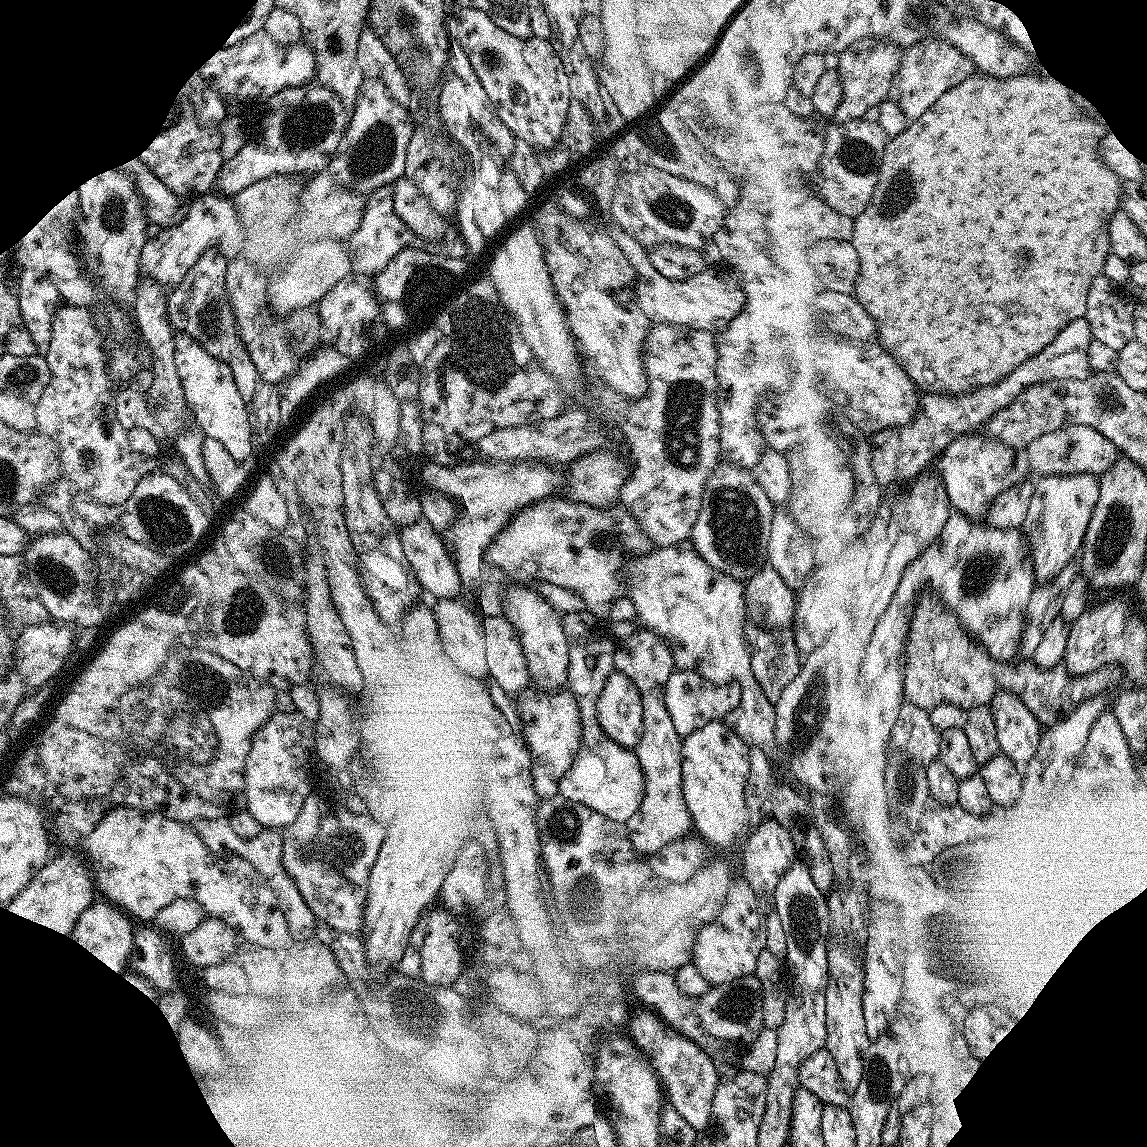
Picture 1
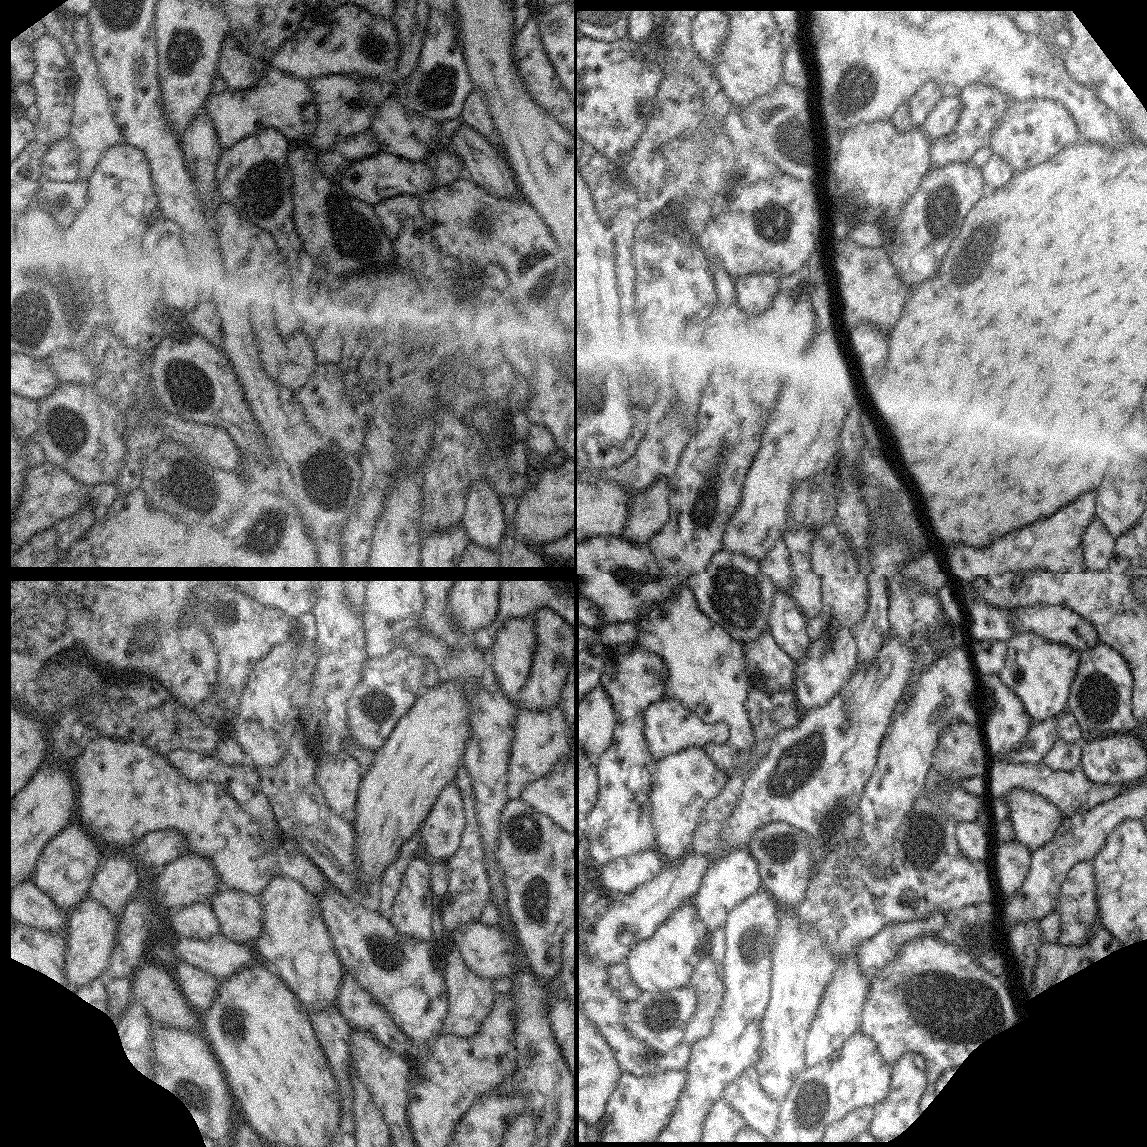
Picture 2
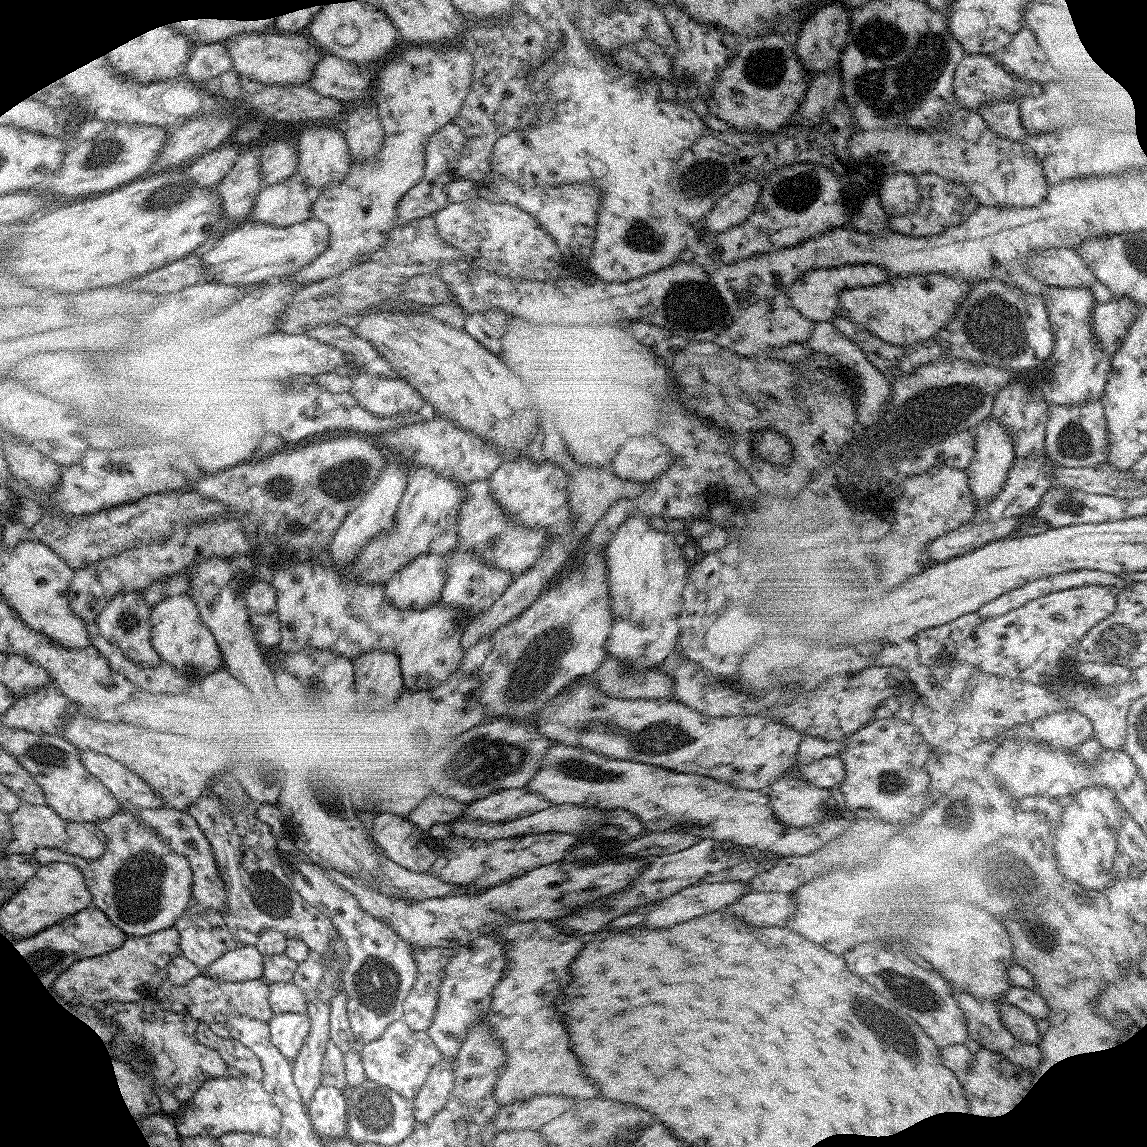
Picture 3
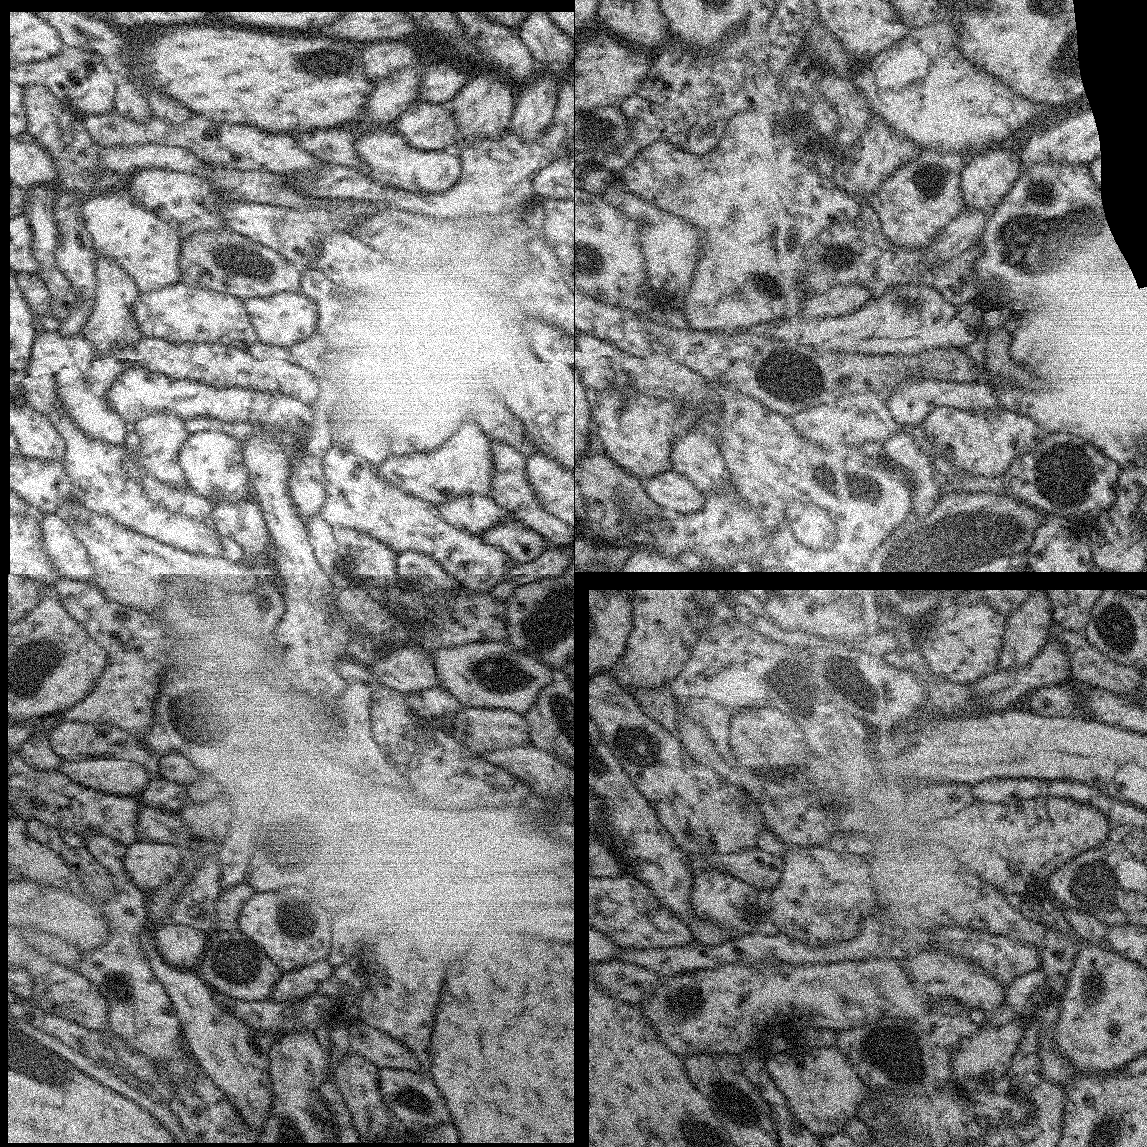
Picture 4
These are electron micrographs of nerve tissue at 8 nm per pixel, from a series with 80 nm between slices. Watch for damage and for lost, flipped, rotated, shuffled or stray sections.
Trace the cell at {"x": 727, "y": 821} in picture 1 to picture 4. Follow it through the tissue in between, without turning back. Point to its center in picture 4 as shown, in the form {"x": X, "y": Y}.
{"x": 364, "y": 568}

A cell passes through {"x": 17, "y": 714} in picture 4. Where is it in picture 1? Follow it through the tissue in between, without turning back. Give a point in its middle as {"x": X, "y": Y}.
{"x": 941, "y": 951}

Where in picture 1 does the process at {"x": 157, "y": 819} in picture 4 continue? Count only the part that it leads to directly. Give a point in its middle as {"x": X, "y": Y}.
{"x": 980, "y": 731}

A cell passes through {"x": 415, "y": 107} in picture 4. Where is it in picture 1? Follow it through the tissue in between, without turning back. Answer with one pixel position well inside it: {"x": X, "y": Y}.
{"x": 263, "y": 970}

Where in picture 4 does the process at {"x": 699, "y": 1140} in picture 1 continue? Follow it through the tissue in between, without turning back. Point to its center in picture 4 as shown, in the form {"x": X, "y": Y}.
{"x": 33, "y": 288}

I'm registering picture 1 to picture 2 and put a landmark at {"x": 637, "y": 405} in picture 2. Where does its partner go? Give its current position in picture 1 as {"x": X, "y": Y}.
{"x": 556, "y": 365}

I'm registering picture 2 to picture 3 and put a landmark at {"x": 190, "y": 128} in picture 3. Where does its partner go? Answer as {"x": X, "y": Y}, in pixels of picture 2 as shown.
{"x": 168, "y": 1015}

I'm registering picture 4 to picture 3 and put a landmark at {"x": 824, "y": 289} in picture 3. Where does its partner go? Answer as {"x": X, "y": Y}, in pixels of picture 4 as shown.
{"x": 923, "y": 397}

